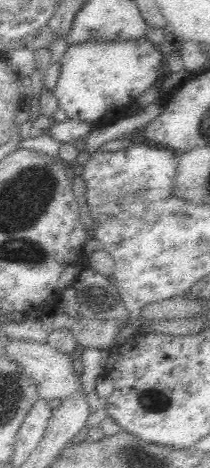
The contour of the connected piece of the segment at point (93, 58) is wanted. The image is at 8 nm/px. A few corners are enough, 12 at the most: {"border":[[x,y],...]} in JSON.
{"border":[[145,35],[84,41],[59,60],[67,119],[115,122],[158,83]]}

